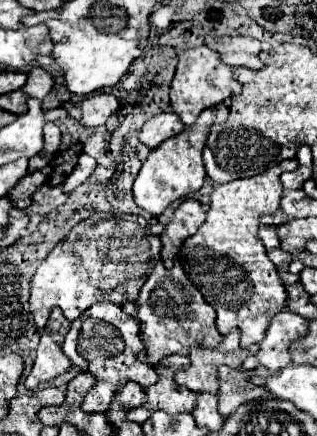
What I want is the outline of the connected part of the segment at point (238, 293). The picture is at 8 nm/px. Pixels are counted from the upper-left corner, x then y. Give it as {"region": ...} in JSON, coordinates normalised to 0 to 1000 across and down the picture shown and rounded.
{"region":[[[893,367],[868,385],[804,404],[716,417],[672,436],[666,477],[628,532],[584,550],[565,596],[596,642],[640,670],[647,688],[685,716],[685,752],[710,771],[729,757],[760,761],[760,794],[779,798],[836,775],[855,729],[905,702],[905,665],[874,615],[842,592],[842,573],[811,541],[823,491],[861,491],[886,463],[886,399],[931,390],[937,367]]]}

